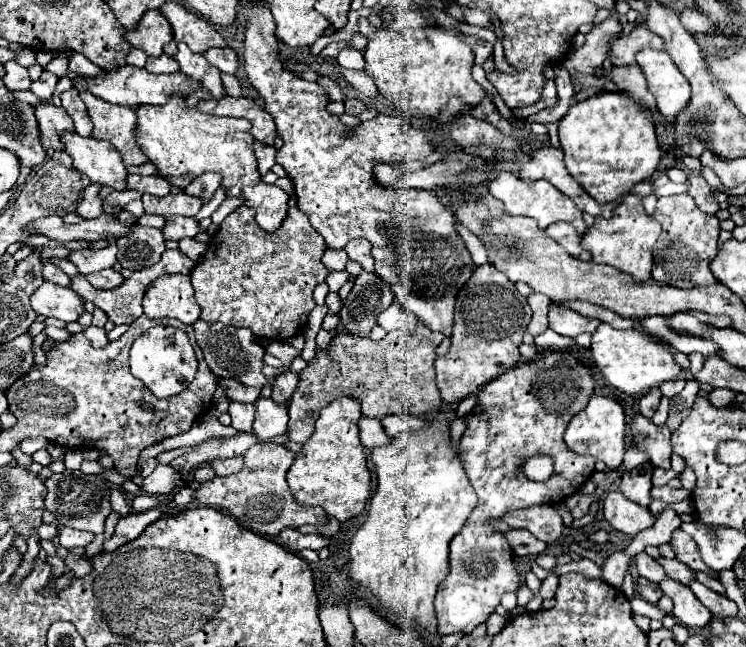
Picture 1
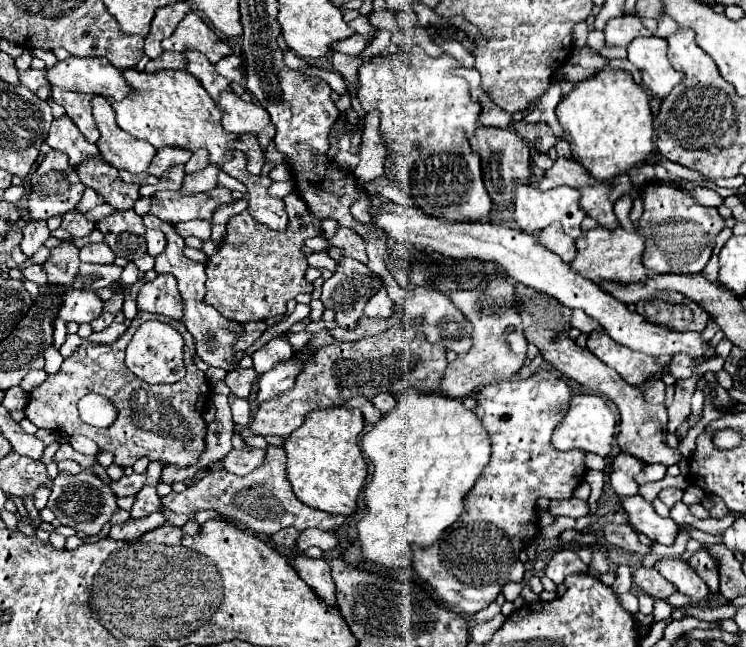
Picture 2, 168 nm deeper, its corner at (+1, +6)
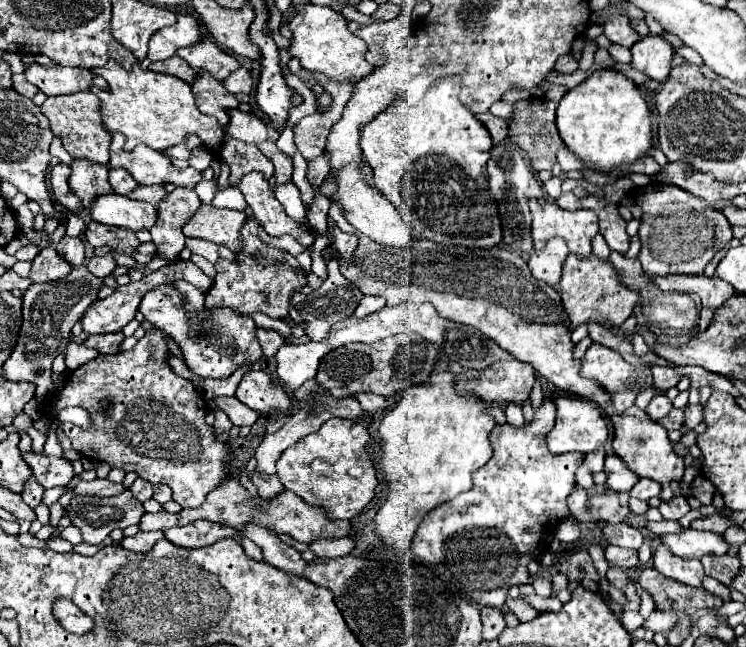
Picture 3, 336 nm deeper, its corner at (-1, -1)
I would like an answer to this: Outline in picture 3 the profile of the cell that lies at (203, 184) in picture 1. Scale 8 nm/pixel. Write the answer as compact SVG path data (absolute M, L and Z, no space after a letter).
M204 146L194 148L192 154L190 154L190 160L188 160L188 164L190 164L192 168L196 168L198 172L204 172L204 170L210 166L210 162L212 162L212 154L210 154L210 150L204 148Z

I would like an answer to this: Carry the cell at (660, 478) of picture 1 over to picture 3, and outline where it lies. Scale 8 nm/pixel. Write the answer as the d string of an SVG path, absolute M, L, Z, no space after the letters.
M640 478L640 480L638 480L638 484L630 490L630 496L634 496L634 498L638 498L638 500L648 502L650 498L658 496L658 494L660 494L660 490L662 490L662 488L658 488L658 482L648 480L648 478Z

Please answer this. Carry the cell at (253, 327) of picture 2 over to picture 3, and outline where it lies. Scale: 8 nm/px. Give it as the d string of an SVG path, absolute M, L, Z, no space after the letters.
M162 284L146 292L140 302L140 312L152 326L160 328L180 346L186 366L196 376L222 380L232 376L240 366L256 364L262 360L262 348L254 336L256 324L252 322L252 318L244 318L228 307L205 309L205 312L197 315L187 312L184 308L184 296L172 284Z

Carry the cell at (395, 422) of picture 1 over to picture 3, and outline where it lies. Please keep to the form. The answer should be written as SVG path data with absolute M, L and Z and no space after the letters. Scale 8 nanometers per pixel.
M358 392L354 398L360 402L362 410L368 412L368 414L376 414L376 412L388 408L386 400L382 396L378 396L378 394L372 394L372 392Z

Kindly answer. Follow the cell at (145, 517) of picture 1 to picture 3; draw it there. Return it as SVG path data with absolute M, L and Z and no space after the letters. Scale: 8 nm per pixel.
M138 532L132 538L124 538L120 546L132 552L148 552L162 538L164 538L164 532Z

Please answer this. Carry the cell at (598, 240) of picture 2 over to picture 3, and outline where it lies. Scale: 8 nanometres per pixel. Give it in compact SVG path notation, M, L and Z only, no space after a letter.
M568 254L558 290L562 296L564 310L570 318L570 332L578 324L588 324L588 322L620 326L632 314L632 308L638 302L638 294L634 290L628 290L618 278L620 278L618 272L612 268L608 260L600 262L594 254L590 254L590 258Z

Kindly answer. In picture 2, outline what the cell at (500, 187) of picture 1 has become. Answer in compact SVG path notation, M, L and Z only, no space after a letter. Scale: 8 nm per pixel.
M516 183L514 189L514 221L518 223L518 227L522 231L534 233L534 231L542 231L544 227L548 227L552 221L560 221L564 231L572 237L578 239L582 229L580 223L586 217L586 213L580 209L578 205L578 191L572 187L554 187L550 191L540 191L534 185L526 185L526 183Z

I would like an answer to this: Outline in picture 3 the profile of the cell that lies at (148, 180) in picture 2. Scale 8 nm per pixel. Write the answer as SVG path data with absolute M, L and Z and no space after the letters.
M110 168L108 182L110 182L110 186L114 188L116 194L128 194L128 192L132 192L138 186L134 182L134 178L124 168Z

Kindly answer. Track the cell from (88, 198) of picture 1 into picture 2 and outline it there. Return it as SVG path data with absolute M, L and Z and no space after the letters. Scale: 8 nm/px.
M68 211L66 215L62 215L62 229L66 229L72 237L84 237L90 235L94 229L94 221L88 219L86 213L78 213L78 211Z

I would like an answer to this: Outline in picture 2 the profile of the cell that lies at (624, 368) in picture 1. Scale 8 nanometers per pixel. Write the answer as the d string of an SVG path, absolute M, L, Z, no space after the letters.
M606 331L590 333L588 351L594 353L608 367L616 369L618 375L634 387L642 387L646 381L658 377L664 371L664 367L658 365L654 357L644 355L640 351L632 351L632 349L612 341Z

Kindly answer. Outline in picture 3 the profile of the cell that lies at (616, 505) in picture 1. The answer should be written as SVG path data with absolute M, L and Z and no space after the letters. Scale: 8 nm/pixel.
M684 530L680 534L664 534L662 544L676 552L682 558L702 558L706 554L726 554L730 544L724 540L722 534L706 532L706 530Z

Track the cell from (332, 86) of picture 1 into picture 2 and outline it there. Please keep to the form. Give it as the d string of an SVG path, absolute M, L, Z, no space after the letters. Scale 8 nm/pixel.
M288 50L284 52L284 62L288 67L291 69L296 70L307 70L312 68L312 64L310 62L307 62L303 60L302 58L298 57L293 51Z

